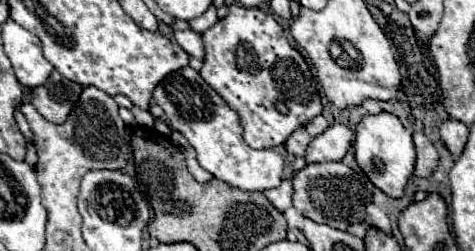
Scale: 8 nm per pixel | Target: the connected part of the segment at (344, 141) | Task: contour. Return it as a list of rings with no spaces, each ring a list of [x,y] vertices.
[[[335,123],[325,133],[317,135],[307,149],[307,163],[323,163],[323,161],[341,161],[351,147],[353,131],[347,125]]]

